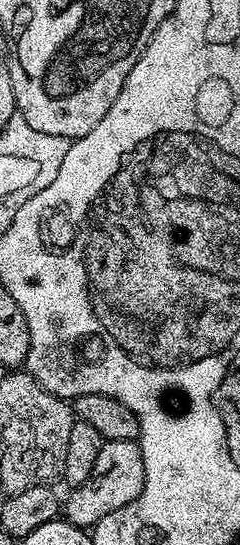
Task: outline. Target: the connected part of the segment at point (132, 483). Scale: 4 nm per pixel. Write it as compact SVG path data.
M115 440L102 441L99 460L95 460L95 468L91 468L91 476L83 480L83 484L72 487L69 495L63 498L64 521L82 528L96 526L103 516L111 516L115 508L123 508L123 504L131 504L139 492L143 492L145 469L141 447L136 441Z

